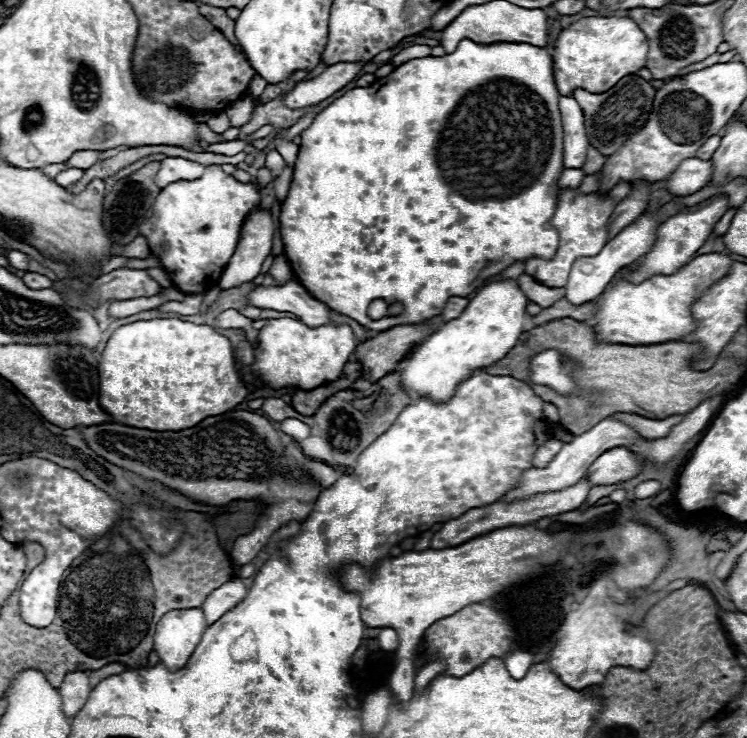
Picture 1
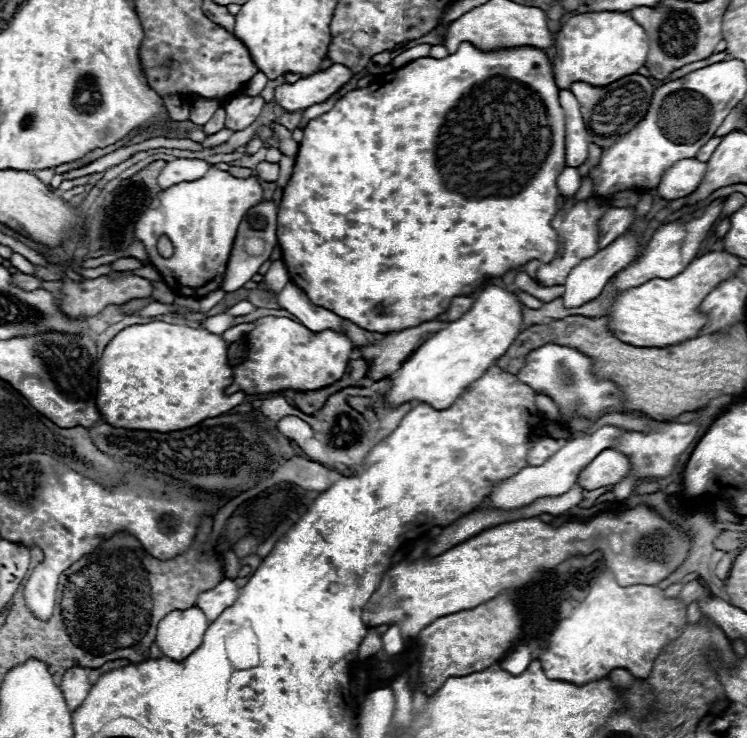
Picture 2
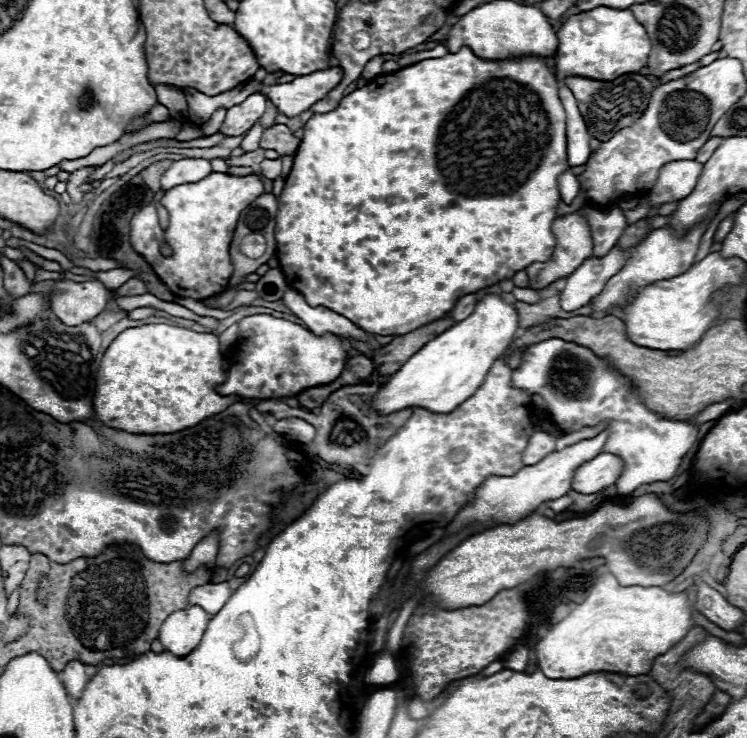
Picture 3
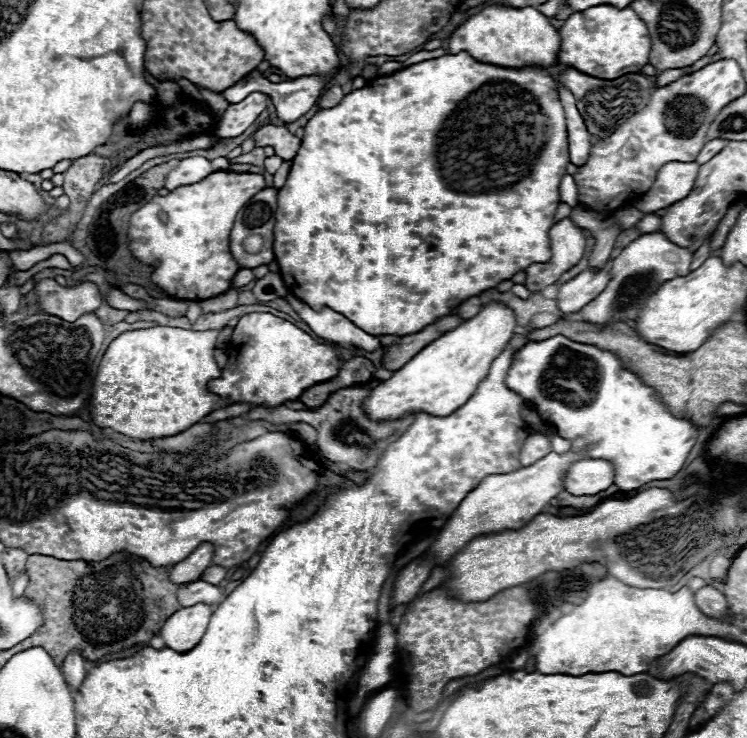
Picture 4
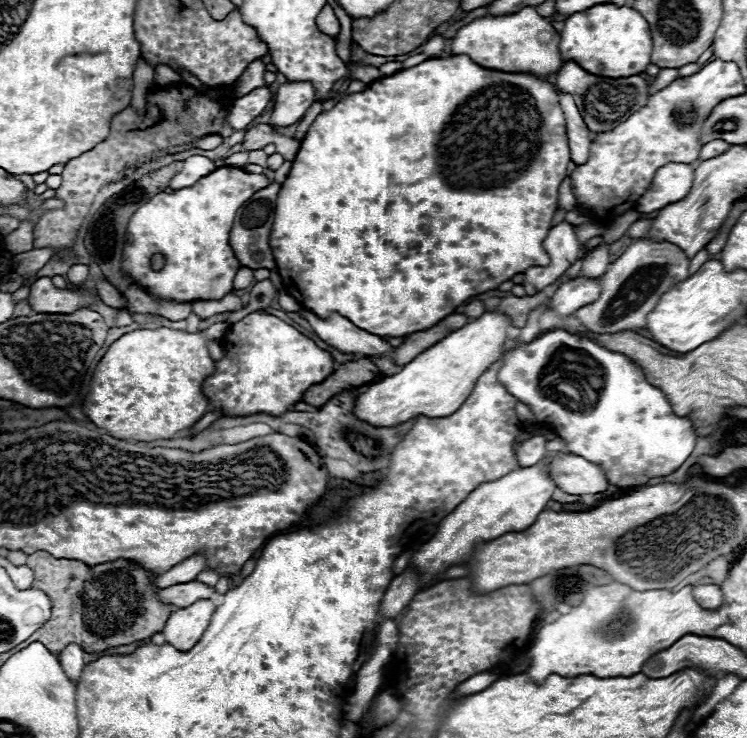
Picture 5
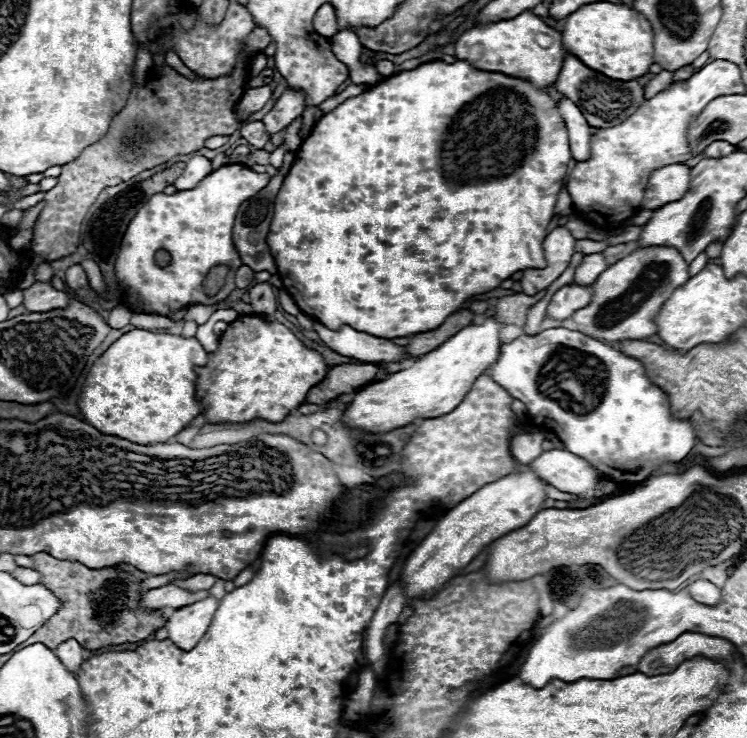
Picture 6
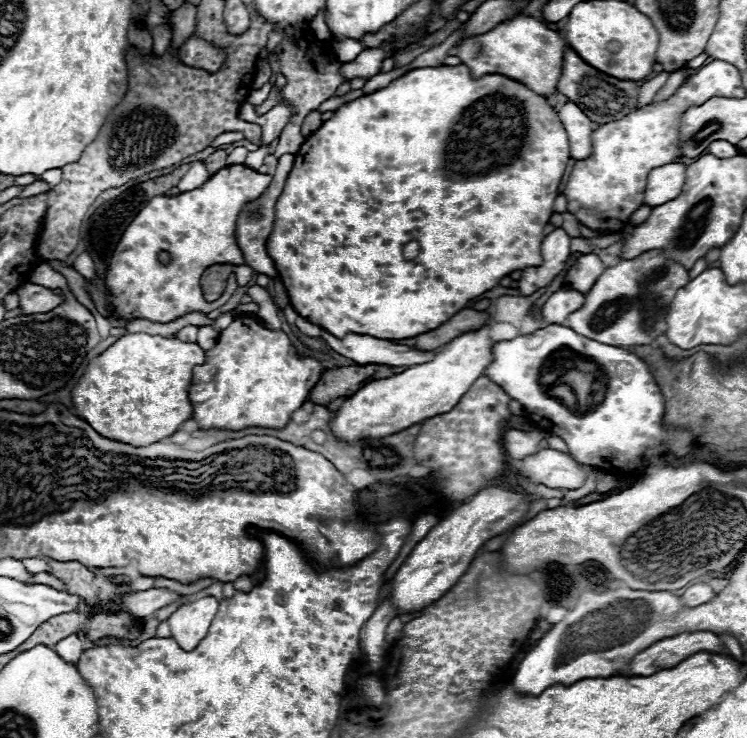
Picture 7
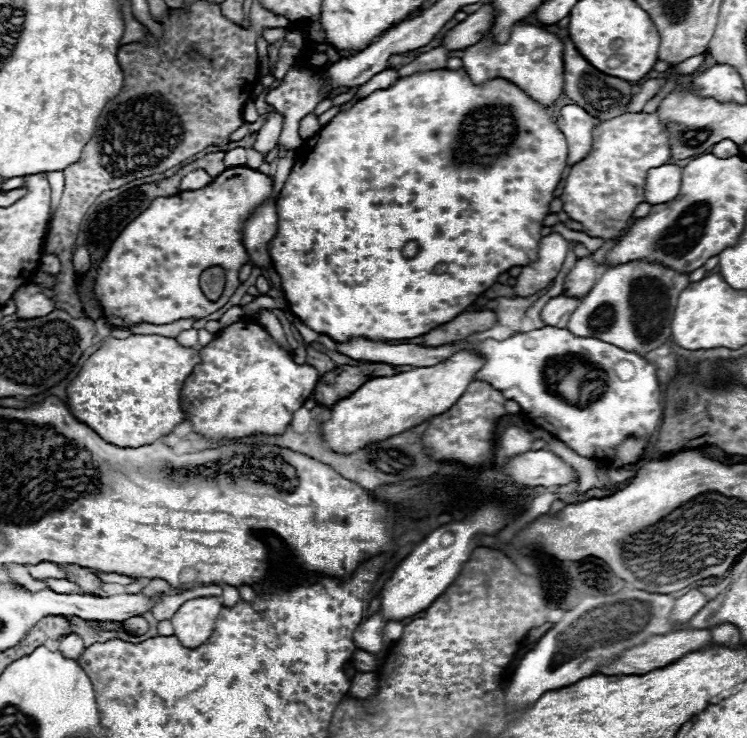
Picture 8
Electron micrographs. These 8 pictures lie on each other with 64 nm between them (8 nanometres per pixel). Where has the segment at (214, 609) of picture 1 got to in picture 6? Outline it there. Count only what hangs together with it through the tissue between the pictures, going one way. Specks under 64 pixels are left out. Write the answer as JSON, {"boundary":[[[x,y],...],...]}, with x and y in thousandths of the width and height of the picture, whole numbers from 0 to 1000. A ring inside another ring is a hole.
{"boundary":[[[214,794],[214,797],[203,797],[198,802],[193,802],[187,808],[187,824],[193,827],[214,827],[222,821],[230,824],[244,824],[246,818],[260,818],[262,813],[278,808],[276,802],[249,802],[238,794]]]}

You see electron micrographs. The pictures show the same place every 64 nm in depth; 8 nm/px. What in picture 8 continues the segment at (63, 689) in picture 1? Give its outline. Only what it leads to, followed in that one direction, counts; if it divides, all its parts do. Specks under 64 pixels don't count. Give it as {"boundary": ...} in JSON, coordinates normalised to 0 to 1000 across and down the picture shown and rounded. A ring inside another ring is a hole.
{"boundary":[[[91,859],[91,862],[86,862],[80,867],[80,883],[86,889],[96,892],[96,894],[102,894],[112,883],[112,878],[115,875],[112,875],[112,870],[110,870],[110,864],[104,859]]]}

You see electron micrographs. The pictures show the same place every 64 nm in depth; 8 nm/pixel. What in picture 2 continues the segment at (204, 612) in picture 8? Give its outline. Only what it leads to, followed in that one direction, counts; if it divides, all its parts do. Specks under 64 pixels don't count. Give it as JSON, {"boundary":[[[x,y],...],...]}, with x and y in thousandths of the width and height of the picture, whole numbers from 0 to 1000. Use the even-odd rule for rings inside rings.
{"boundary":[[[265,821],[252,827],[233,827],[212,846],[209,873],[220,889],[241,897],[268,875],[276,851],[278,837]]]}

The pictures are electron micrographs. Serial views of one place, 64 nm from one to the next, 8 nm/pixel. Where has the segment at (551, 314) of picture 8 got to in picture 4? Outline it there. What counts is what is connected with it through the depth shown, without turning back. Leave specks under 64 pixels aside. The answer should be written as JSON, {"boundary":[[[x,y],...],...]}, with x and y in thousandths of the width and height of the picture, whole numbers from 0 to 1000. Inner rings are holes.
{"boundary":[[[784,363],[782,369],[776,369],[771,377],[760,379],[758,385],[750,388],[744,412],[755,425],[766,425],[774,423],[776,417],[782,417],[782,412],[793,409],[814,385],[817,379],[817,366],[809,363],[803,369]]]}

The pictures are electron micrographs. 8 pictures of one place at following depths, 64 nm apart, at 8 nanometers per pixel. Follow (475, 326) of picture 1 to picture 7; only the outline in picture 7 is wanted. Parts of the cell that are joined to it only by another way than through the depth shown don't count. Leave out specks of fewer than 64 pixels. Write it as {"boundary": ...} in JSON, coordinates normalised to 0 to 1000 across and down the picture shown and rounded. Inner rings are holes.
{"boundary":[[[645,442],[643,447],[624,450],[594,466],[578,491],[554,493],[535,507],[487,520],[450,556],[442,575],[444,588],[461,602],[477,602],[477,596],[490,596],[493,591],[522,591],[525,585],[535,585],[535,580],[549,580],[570,566],[602,558],[659,491],[656,472],[661,461],[653,455],[653,447],[656,442]]]}

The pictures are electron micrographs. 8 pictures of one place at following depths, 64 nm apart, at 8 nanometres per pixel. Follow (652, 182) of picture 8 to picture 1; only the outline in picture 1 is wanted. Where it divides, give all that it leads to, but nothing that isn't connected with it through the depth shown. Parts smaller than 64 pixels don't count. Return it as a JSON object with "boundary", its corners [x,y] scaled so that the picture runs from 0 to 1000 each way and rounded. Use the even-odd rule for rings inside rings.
{"boundary":[[[921,214],[892,241],[892,260],[902,266],[924,266],[940,257],[953,238],[953,220]]]}

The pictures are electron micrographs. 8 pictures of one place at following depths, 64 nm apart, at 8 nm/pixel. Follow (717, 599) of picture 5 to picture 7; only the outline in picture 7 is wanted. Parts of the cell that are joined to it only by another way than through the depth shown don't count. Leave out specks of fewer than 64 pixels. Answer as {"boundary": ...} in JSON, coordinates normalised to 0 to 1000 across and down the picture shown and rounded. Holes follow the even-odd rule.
{"boundary":[[[929,791],[924,797],[918,797],[918,802],[913,805],[916,821],[929,824],[932,818],[945,818],[948,813],[953,813],[959,805],[950,799],[948,791]]]}

